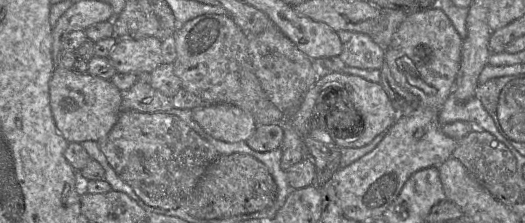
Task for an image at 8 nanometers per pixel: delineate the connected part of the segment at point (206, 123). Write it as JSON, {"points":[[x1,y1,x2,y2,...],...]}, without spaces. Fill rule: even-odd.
{"points":[[228,103,200,106,192,115,206,133,229,143,246,141,258,125,249,112]]}

